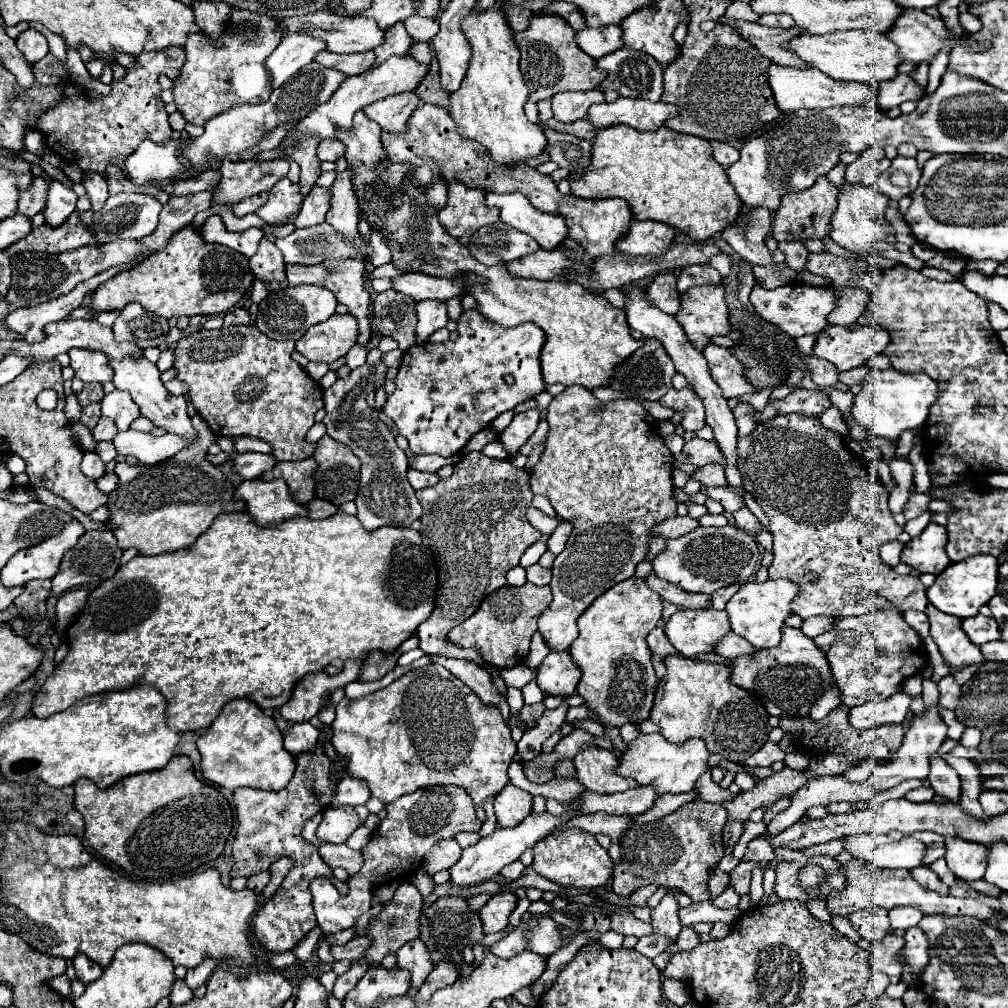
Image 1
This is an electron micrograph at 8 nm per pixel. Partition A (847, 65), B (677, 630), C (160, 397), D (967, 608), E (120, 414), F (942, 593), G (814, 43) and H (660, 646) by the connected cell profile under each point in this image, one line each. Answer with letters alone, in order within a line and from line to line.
A G
B
C
D F
E
H

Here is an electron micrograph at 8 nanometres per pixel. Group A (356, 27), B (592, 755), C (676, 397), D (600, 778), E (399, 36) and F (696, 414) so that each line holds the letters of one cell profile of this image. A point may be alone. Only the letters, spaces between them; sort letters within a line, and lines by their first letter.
A
B D
C F
E

